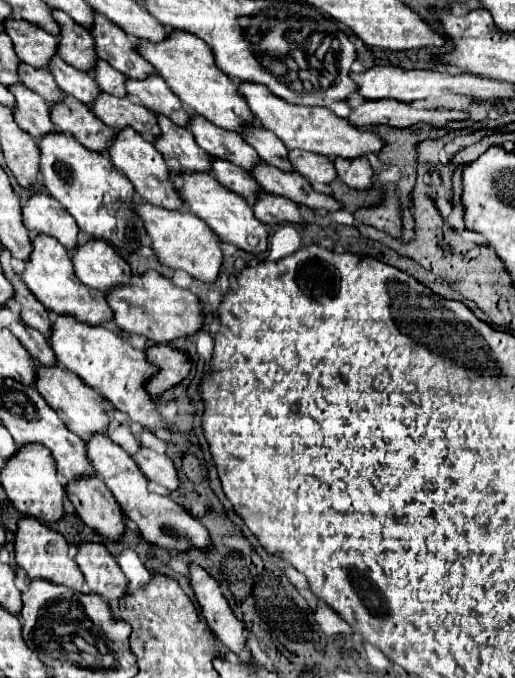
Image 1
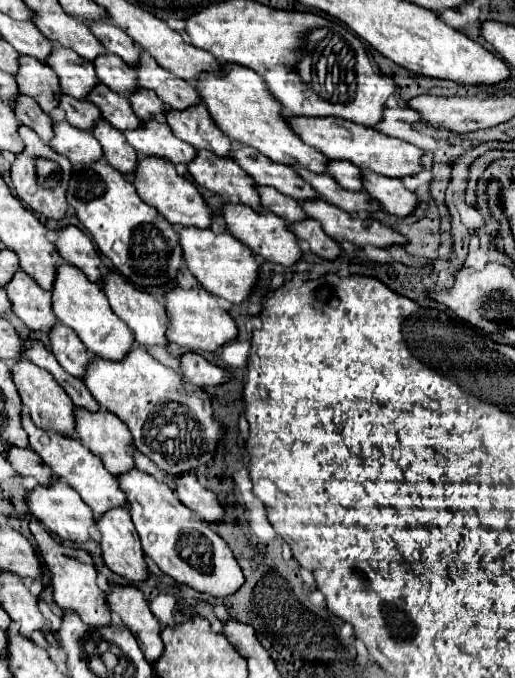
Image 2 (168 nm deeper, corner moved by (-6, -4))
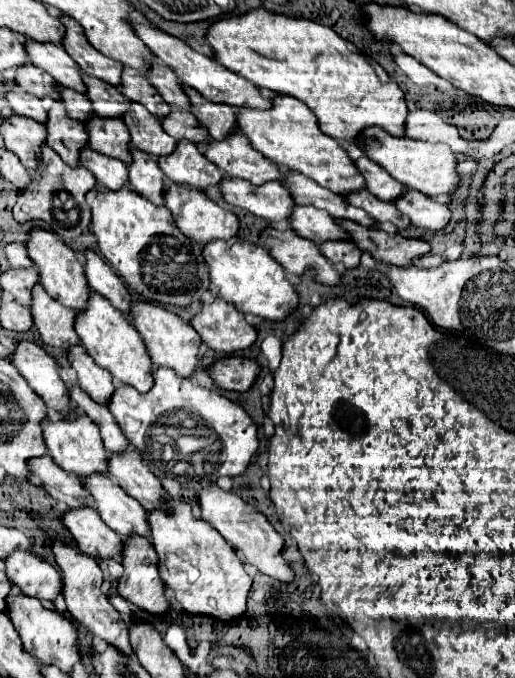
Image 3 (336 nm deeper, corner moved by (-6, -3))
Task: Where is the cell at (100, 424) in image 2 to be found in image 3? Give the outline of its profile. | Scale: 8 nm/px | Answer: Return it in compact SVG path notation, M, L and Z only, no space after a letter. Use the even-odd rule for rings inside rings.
M134 446L128 448L128 454L110 454L108 472L112 476L110 480L122 486L148 512L152 512L152 506L156 506L160 498L168 498L162 482L152 474L148 466L144 466Z

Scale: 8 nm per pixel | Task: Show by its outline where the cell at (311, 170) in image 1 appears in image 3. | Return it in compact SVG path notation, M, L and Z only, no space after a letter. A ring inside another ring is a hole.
M368 156L360 158L356 162L360 174L364 176L366 180L366 188L376 194L380 200L386 200L386 202L396 202L398 198L404 196L406 192L406 186L400 184L398 180L394 180L382 166L378 166L376 162L372 162Z

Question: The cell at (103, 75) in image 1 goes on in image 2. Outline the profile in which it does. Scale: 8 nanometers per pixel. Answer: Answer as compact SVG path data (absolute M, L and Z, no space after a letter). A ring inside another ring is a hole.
M136 89L128 95L128 101L132 103L132 111L136 111L138 119L152 119L160 113L164 113L166 105L158 99L158 95L150 89Z

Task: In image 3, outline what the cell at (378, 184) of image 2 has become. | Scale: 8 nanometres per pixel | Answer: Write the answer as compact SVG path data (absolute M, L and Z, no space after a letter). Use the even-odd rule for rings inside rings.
M408 190L408 194L400 200L396 200L396 208L406 214L414 226L420 228L428 228L434 232L440 232L448 226L452 212L448 206L436 202L434 198L416 192L416 190Z

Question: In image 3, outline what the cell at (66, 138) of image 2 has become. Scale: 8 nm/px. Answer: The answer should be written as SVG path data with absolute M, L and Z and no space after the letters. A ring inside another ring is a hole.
M84 148L80 154L80 162L88 168L96 180L108 190L120 190L128 186L128 166L116 158L108 158L90 148Z

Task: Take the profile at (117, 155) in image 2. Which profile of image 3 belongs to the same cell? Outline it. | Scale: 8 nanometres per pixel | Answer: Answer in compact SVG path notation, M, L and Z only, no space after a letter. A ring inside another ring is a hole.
M132 150L134 162L130 164L130 186L136 194L152 200L156 206L164 206L166 178L158 166L158 158L142 150Z

